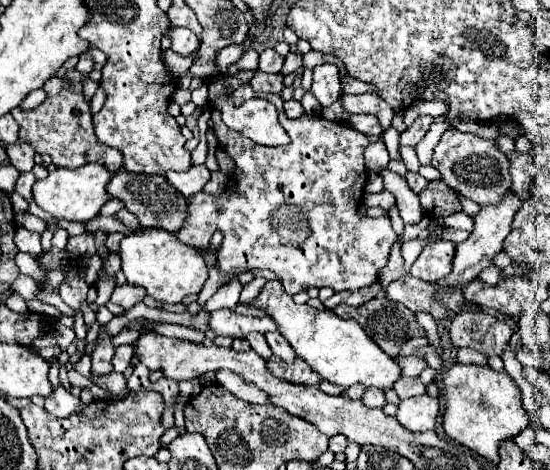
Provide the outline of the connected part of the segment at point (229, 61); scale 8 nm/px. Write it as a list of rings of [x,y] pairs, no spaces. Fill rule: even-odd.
[[[240,44],[226,46],[226,48],[222,48],[222,50],[216,54],[214,64],[216,64],[216,68],[218,68],[220,72],[226,72],[230,66],[234,66],[234,64],[242,58],[242,54],[244,54],[244,48],[242,48]]]

